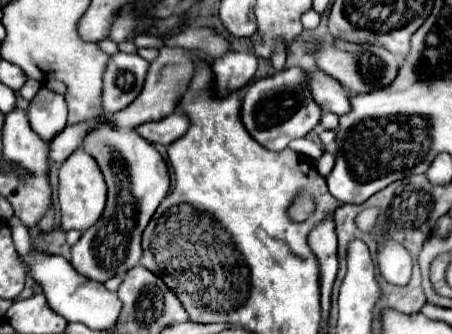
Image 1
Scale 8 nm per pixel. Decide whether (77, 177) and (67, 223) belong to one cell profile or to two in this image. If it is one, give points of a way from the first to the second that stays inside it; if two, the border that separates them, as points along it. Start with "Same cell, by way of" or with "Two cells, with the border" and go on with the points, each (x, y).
Same cell, by way of (70, 189), (74, 221)

